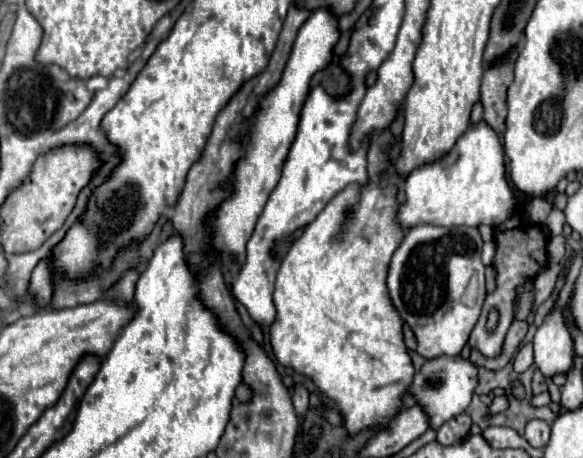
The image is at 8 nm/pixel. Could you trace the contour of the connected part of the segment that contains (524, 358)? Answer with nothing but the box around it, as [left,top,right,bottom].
[514,344,534,374]

